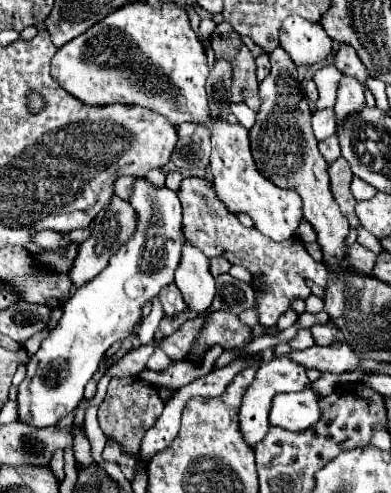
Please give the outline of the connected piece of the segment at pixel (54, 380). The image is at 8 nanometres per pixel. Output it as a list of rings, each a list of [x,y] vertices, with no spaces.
[[[139,177],[133,183],[133,195],[129,203],[137,211],[137,219],[139,219],[139,227],[135,235],[125,245],[121,245],[121,249],[111,257],[111,263],[105,271],[101,271],[85,287],[77,289],[75,295],[63,305],[63,317],[59,325],[49,333],[41,349],[27,363],[27,377],[19,385],[19,395],[17,395],[17,413],[19,413],[17,419],[27,425],[49,427],[49,425],[57,425],[59,419],[67,417],[83,401],[83,389],[99,369],[99,363],[105,357],[105,351],[115,341],[125,339],[135,327],[135,323],[141,321],[141,305],[153,299],[165,285],[173,283],[173,273],[179,265],[181,247],[185,243],[183,229],[181,229],[181,203],[179,203],[177,191],[171,191],[167,187],[155,189],[151,183],[147,183],[147,179]]]

